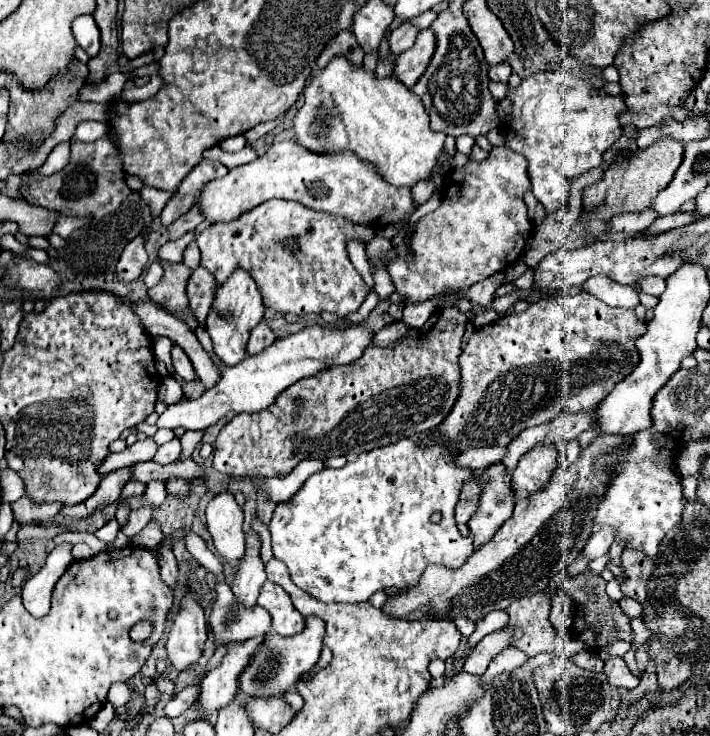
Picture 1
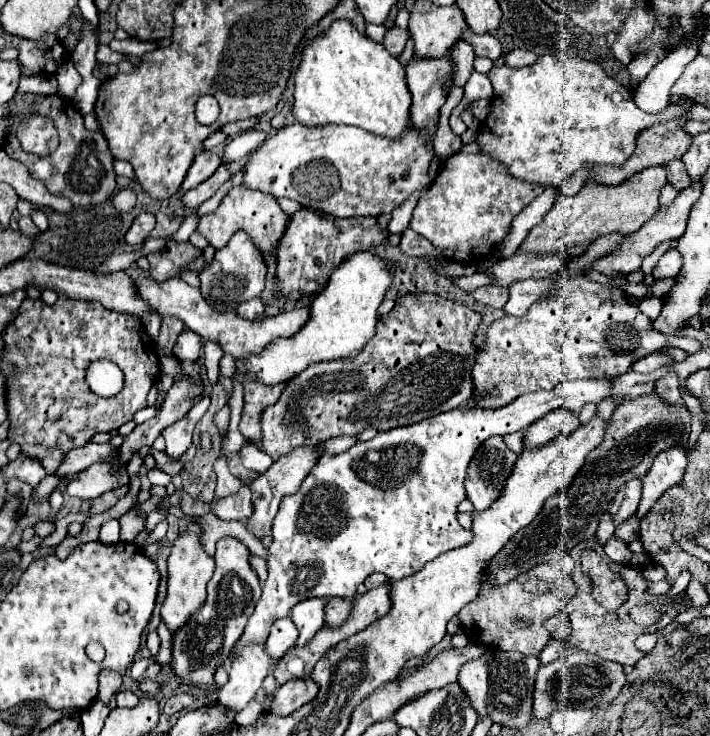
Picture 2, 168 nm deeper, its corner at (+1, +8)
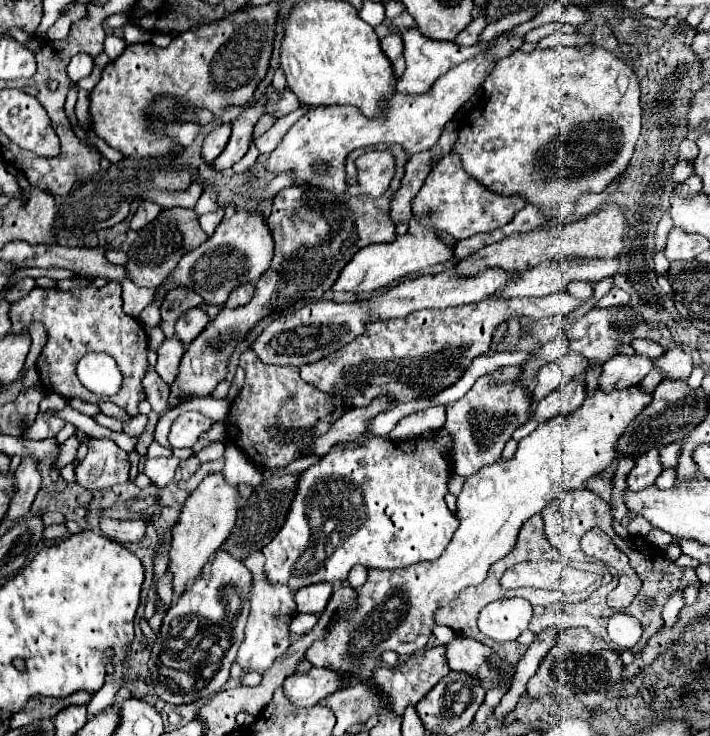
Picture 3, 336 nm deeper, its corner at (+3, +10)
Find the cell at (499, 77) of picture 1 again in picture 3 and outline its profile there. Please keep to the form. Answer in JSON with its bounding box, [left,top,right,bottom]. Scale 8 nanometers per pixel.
[455,17,487,47]

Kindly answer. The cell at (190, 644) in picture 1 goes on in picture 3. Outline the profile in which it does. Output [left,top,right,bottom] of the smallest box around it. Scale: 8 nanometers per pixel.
[169,473,237,595]

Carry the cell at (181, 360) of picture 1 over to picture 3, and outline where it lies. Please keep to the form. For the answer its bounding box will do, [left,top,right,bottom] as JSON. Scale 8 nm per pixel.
[175,307,209,345]

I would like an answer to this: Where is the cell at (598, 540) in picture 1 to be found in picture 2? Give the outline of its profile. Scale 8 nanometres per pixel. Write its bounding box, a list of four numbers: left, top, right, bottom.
[609,479,643,525]

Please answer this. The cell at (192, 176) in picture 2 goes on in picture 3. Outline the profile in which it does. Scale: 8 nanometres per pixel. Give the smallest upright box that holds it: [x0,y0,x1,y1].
[201,125,231,165]

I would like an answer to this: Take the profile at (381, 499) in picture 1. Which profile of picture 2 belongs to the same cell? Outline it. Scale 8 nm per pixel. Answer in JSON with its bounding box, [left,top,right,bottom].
[235,379,613,649]

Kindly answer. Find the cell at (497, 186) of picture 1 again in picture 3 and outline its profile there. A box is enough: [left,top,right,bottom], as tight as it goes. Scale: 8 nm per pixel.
[413,153,527,241]

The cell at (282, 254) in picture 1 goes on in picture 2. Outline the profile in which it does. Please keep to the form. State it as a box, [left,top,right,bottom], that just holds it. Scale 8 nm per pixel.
[197,185,287,253]

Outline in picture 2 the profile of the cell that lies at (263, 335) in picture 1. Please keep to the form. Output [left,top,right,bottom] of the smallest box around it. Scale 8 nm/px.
[237,299,265,321]

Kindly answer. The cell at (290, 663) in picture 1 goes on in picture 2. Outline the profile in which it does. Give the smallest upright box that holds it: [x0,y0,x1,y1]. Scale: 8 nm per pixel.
[291,597,329,645]

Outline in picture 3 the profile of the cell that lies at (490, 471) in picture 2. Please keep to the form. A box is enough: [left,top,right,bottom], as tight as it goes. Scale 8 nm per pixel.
[445,367,531,477]

